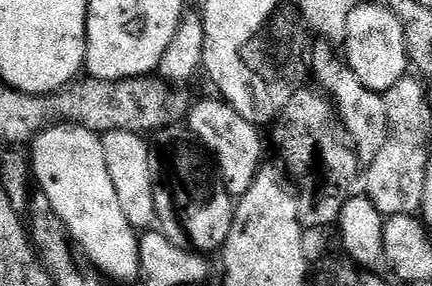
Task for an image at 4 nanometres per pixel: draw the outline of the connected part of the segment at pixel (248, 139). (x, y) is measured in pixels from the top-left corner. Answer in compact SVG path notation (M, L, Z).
M213 96L208 102L192 109L185 119L186 125L195 133L207 148L208 154L215 159L216 167L231 197L238 200L255 183L263 158L263 138L253 124L239 116L229 103Z

